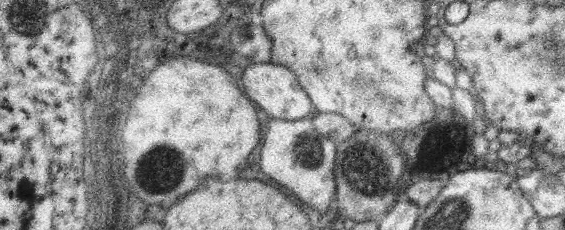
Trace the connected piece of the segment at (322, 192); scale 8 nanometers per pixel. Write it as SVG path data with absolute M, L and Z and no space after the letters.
M312 116L296 120L269 117L267 133L263 135L259 153L261 173L277 181L281 187L289 189L297 199L321 214L331 210L334 202L336 147L333 141L318 135L312 126Z

